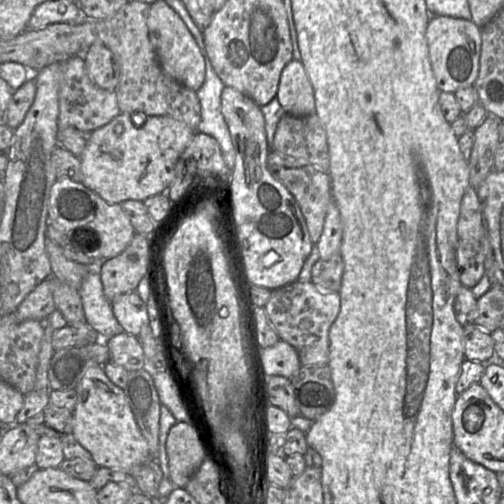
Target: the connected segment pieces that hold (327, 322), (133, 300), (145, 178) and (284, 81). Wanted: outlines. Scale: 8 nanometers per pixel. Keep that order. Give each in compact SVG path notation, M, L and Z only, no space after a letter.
M295 281L272 290L264 309L279 339L294 347L302 366L328 365L329 330L340 312L339 292L324 292L312 282Z
M136 291L120 294L111 302L115 318L130 335L138 336L144 324L149 324L147 306Z
M121 112L108 124L91 132L86 148L79 157L81 183L110 204L120 204L126 200L144 201L169 189L174 180L176 163L196 133L184 122L170 116L148 116L142 126L136 126L131 114Z
M292 59L282 70L276 95L285 113L315 113L314 90L301 61Z

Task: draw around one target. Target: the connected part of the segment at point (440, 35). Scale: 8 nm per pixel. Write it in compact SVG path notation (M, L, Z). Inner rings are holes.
M431 16L426 39L430 64L439 91L455 93L458 89L474 85L478 73L481 54L481 28L472 20L449 16Z

